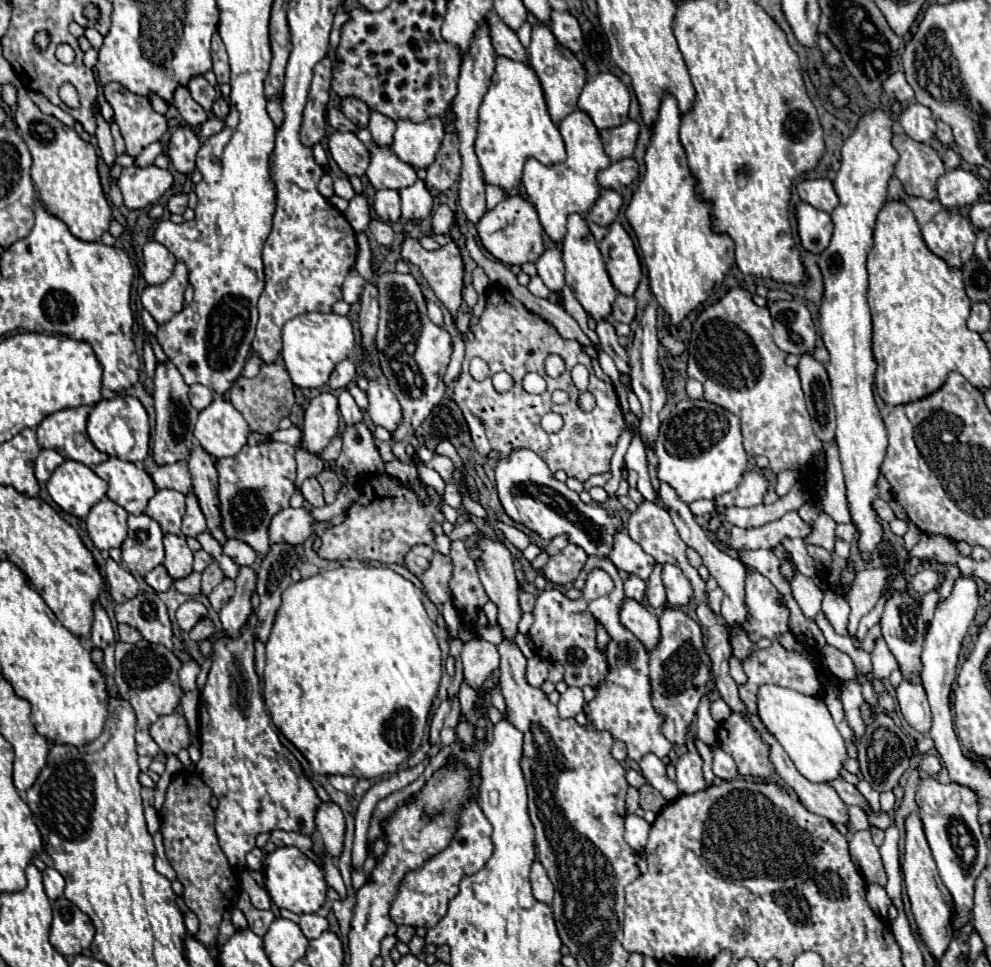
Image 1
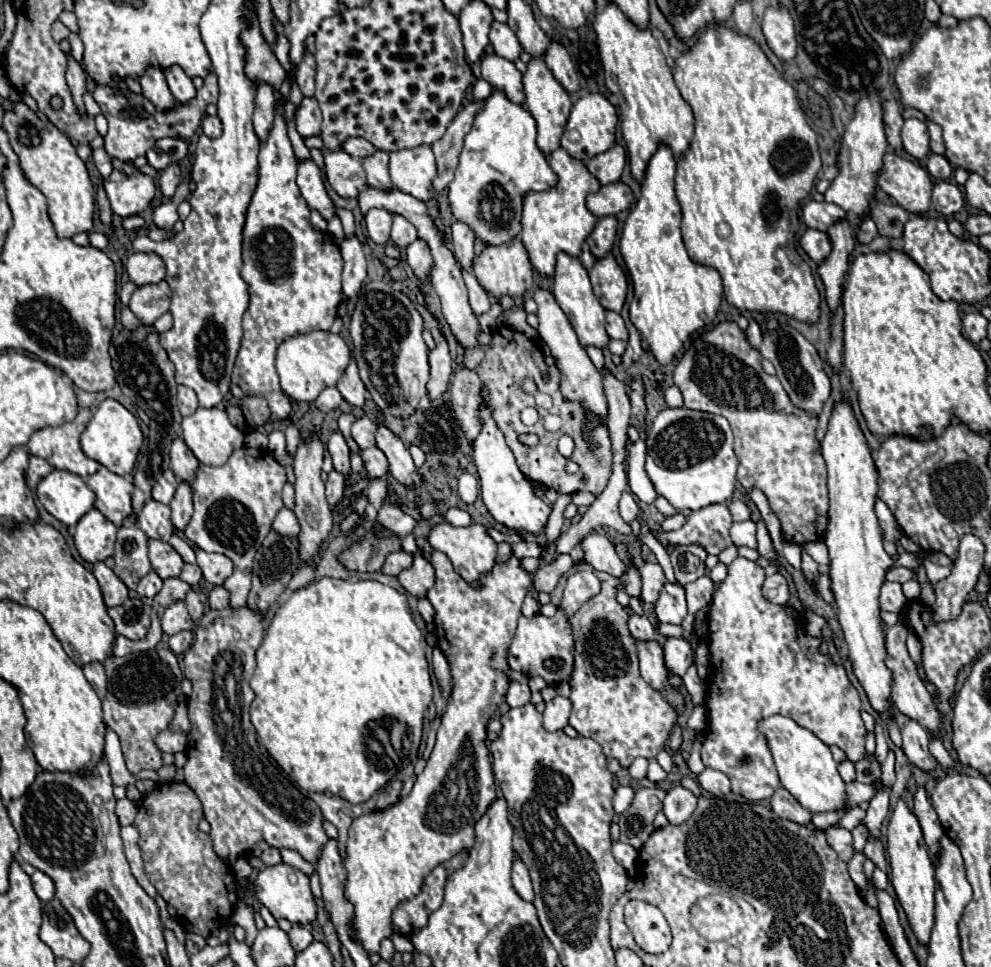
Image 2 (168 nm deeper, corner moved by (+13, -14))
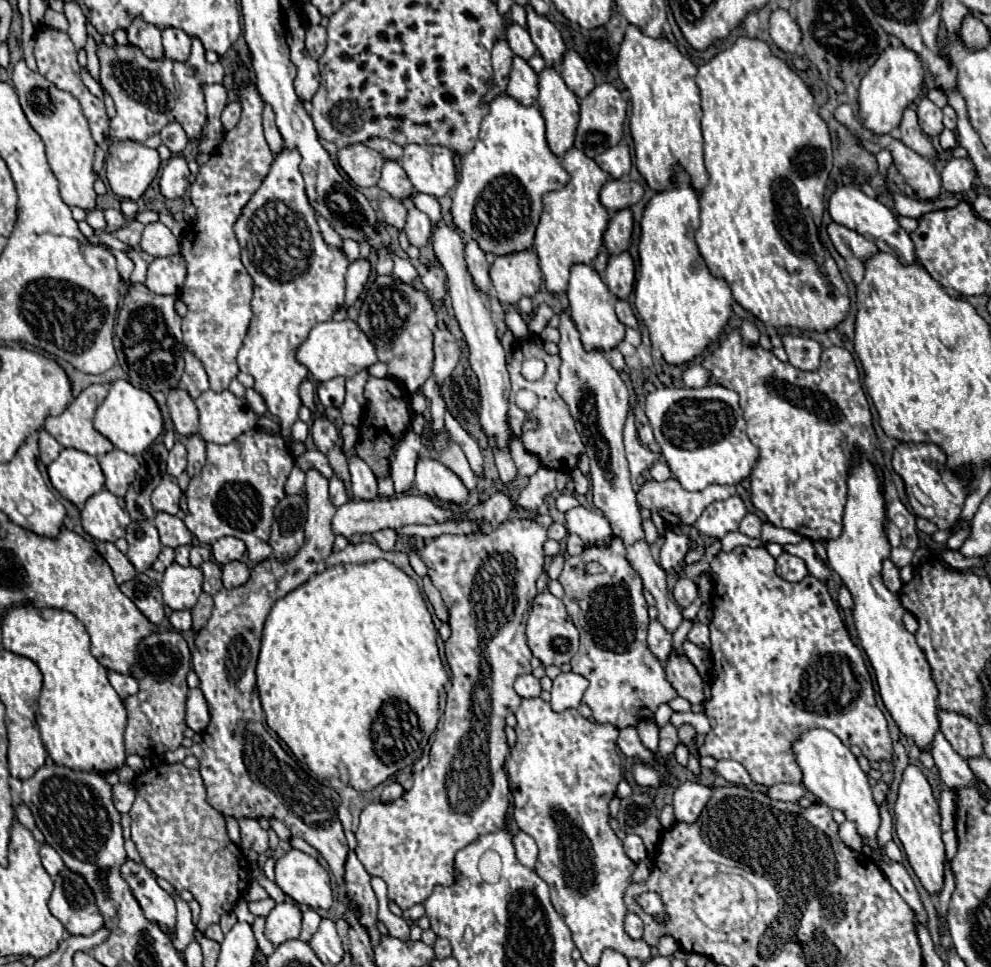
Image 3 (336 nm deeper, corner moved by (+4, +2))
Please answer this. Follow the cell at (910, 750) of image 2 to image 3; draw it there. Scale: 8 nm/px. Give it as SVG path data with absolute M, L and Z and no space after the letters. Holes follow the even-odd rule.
M935 732L929 752L935 760L935 766L939 768L941 780L951 790L955 790L957 786L963 786L963 784L971 784L971 780L975 780L967 762L951 748L951 744L945 740L945 736L941 732Z

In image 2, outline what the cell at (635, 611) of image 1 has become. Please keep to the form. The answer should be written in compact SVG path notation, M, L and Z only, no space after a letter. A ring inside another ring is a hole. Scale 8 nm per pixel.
M636 642L638 644L638 656L640 656L640 672L642 678L664 696L664 700L678 712L684 712L686 700L682 694L682 678L674 676L664 660L662 660L662 648L658 642Z

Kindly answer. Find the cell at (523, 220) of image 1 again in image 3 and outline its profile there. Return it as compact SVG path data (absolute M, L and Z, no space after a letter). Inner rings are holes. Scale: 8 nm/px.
M527 248L497 256L489 270L497 298L503 304L517 304L521 296L533 296L543 280L537 254Z

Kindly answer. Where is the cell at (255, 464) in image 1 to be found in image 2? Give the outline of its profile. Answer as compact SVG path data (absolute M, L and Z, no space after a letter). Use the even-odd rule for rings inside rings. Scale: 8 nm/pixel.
M248 446L234 450L228 462L222 466L200 464L194 474L194 514L188 528L184 528L184 534L204 552L220 552L234 562L234 574L224 582L224 588L230 592L232 608L246 604L252 584L252 560L258 544L262 544L272 528L272 520L282 508L280 494L284 484L286 472L272 458L272 454Z

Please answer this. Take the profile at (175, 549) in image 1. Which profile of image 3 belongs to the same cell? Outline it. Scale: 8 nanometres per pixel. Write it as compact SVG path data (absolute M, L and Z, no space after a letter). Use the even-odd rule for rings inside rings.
M159 512L157 518L155 518L155 528L159 530L163 546L179 548L179 546L193 542L193 534L189 532L189 528L177 516Z

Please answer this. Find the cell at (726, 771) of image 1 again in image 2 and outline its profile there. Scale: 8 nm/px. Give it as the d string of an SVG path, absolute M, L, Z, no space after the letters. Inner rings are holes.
M706 768L700 776L698 776L698 784L710 792L712 796L726 796L730 794L730 780L724 772L718 772L718 770L712 770L712 768Z

